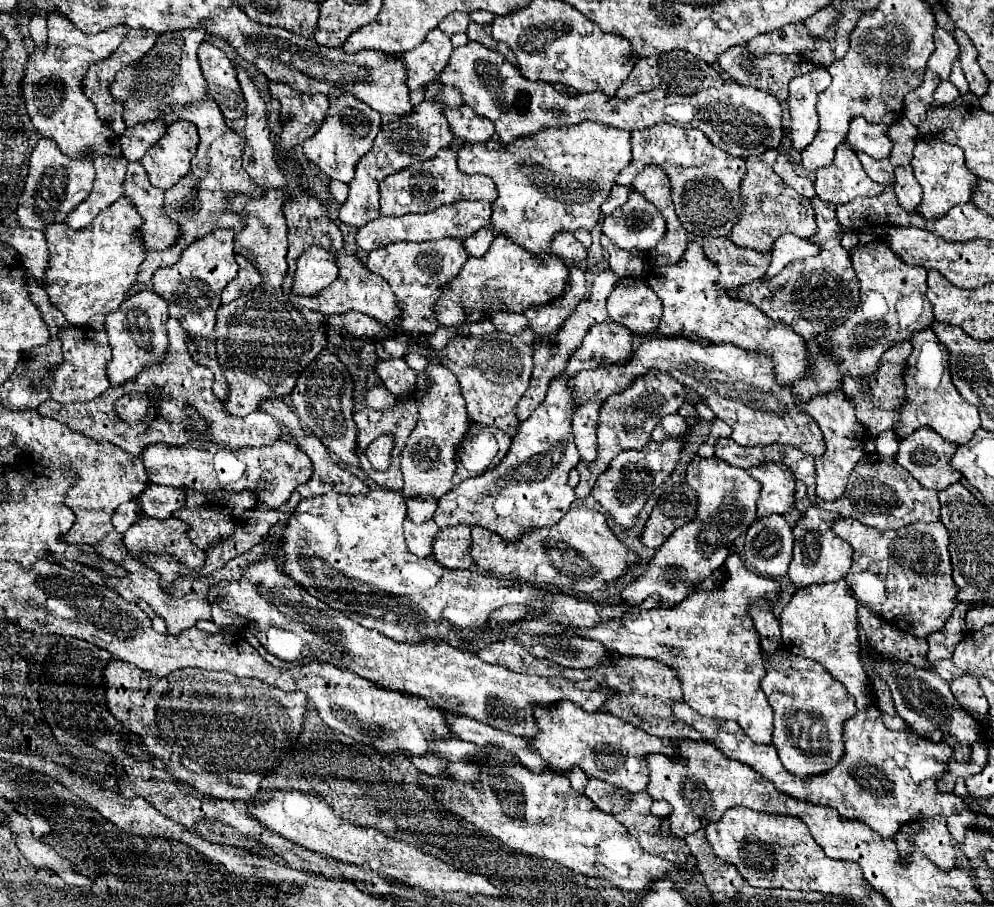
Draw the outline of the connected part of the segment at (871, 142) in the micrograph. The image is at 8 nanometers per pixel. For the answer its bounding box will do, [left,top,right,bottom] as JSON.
[847,116,893,160]

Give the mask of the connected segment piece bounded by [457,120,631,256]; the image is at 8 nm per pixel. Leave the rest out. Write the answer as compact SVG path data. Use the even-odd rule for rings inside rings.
M585 120L585 124L577 124L573 128L561 128L561 132L557 132L557 128L545 128L543 132L537 132L537 136L527 136L525 140L517 140L517 144L511 144L511 148L501 148L499 142L489 140L489 144L465 144L457 150L457 164L465 174L483 174L489 176L495 186L497 186L497 200L493 202L493 216L491 216L491 228L493 232L497 232L499 236L509 238L511 242L515 242L517 246L525 248L527 252L531 252L533 256L545 256L551 254L551 240L555 238L557 232L575 232L575 230L587 230L591 232L599 218L601 218L601 204L605 202L605 198L609 196L611 188L613 188L613 180L615 176L631 162L631 134L627 130L613 130L613 128L601 128L601 124L593 124L589 120Z

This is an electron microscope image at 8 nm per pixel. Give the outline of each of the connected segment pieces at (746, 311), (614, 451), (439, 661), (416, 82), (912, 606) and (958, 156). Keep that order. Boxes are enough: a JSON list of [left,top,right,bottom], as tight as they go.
[[647,242,813,386],[575,372,685,498],[209,556,613,740],[397,28,453,90],[833,520,959,636],[911,140,977,216]]

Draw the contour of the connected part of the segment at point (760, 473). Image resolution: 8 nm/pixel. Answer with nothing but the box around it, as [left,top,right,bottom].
[747,464,795,518]

